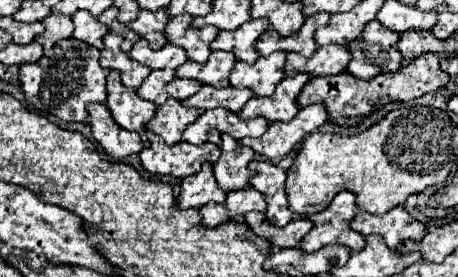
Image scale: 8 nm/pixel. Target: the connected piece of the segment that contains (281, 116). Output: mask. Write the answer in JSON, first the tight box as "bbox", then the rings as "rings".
{"bbox":[240,73,310,121],"rings":[[[300,73],[294,77],[286,77],[280,81],[280,85],[276,87],[274,95],[270,97],[252,97],[240,111],[242,119],[250,119],[250,117],[266,117],[270,121],[288,121],[292,117],[296,117],[296,113],[300,111],[298,105],[298,95],[300,89],[306,85],[306,81],[310,79],[308,73]]]}

